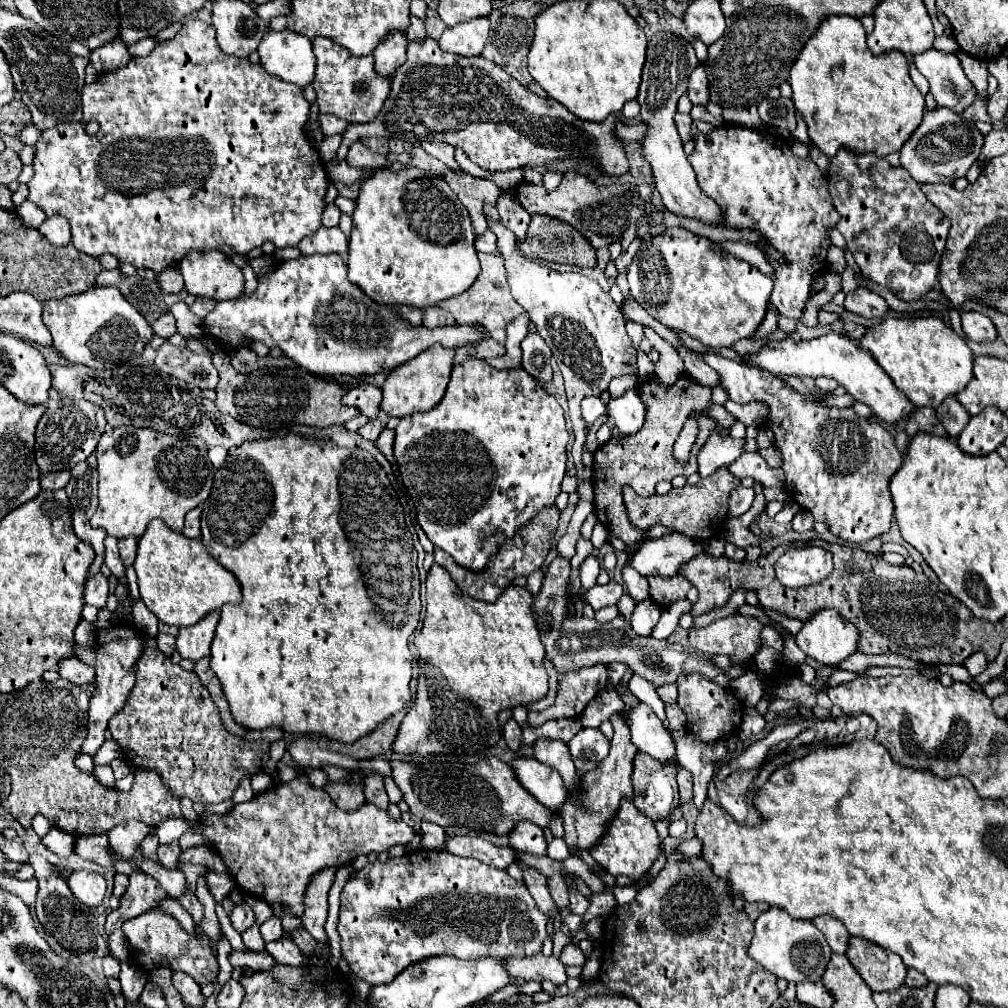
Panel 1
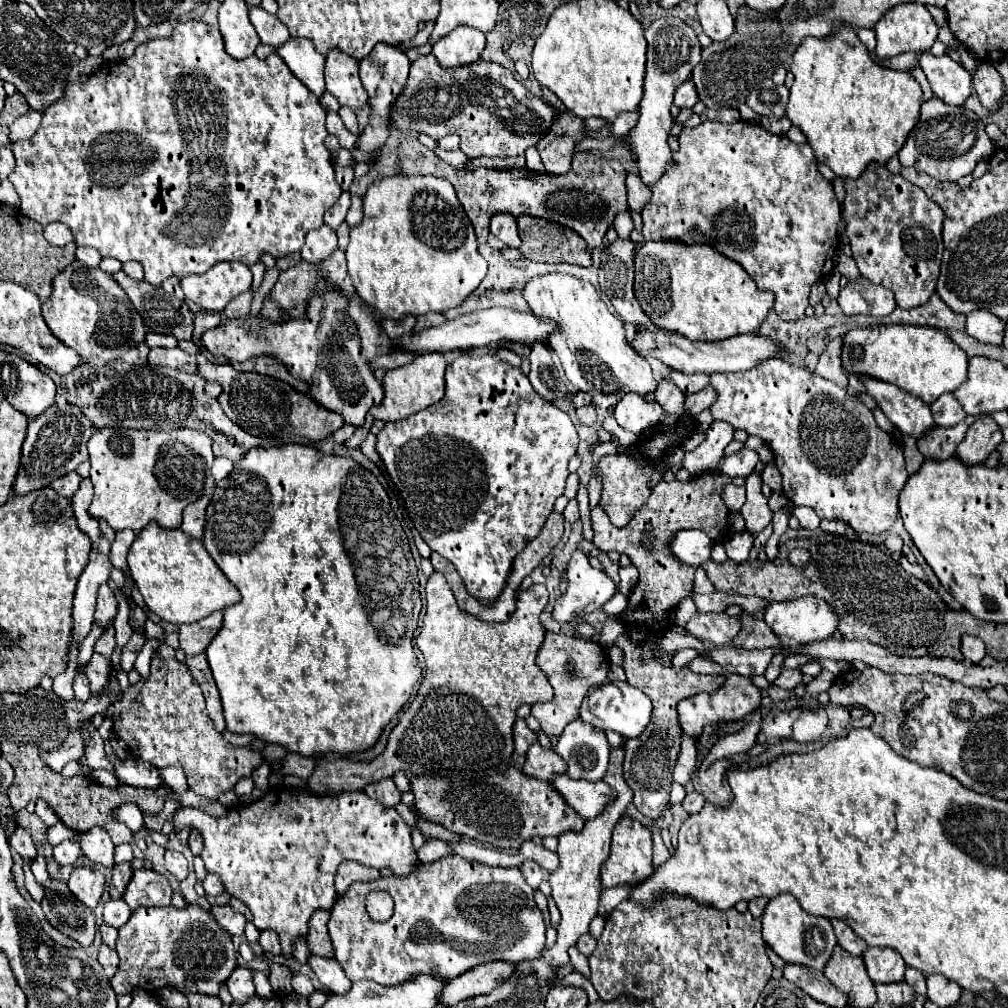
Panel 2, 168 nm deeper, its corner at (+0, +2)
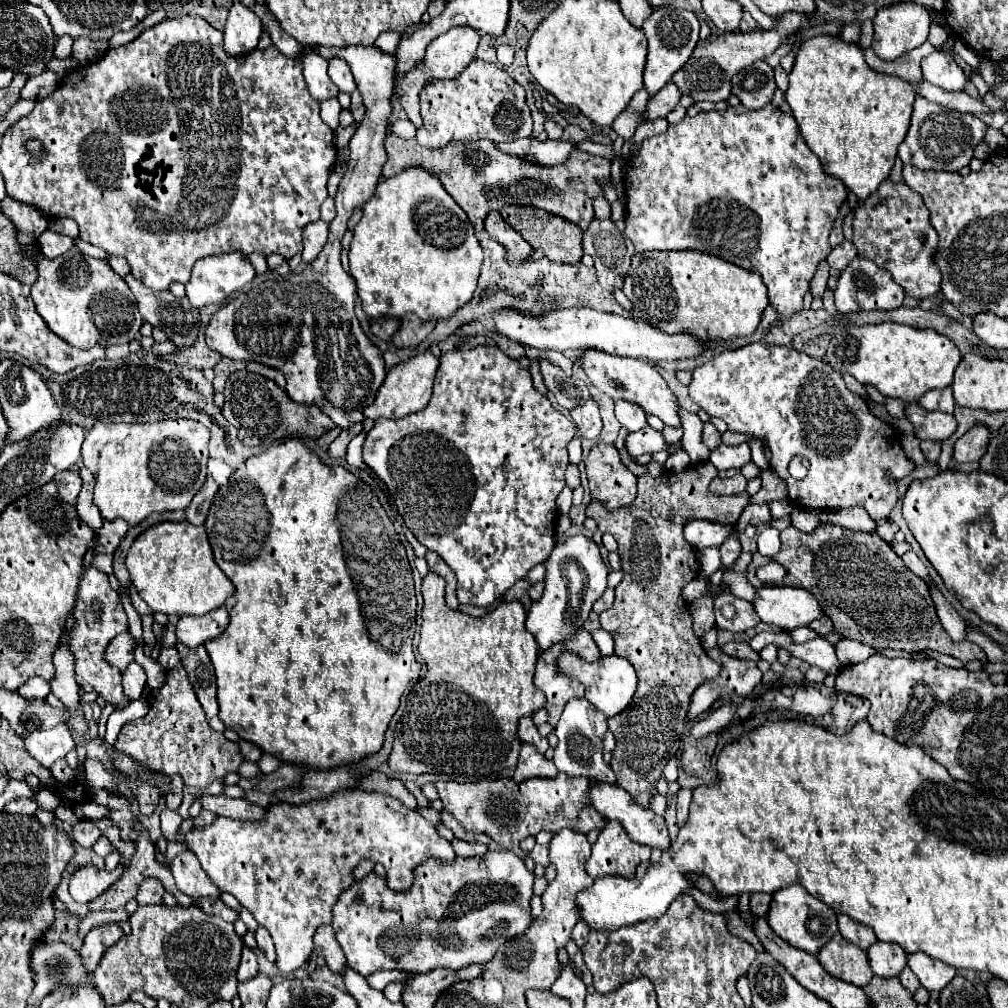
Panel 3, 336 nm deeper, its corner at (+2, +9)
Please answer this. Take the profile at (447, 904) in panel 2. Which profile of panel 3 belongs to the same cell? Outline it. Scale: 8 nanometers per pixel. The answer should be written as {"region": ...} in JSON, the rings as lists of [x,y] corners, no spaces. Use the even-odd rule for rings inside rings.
{"region":[[[509,850],[487,852],[475,858],[457,856],[451,862],[427,858],[415,868],[409,890],[389,890],[387,880],[375,872],[349,886],[333,906],[333,930],[345,952],[347,966],[361,976],[369,976],[377,970],[403,970],[413,976],[435,968],[461,970],[469,964],[487,964],[501,944],[529,930],[533,924],[531,896],[533,874],[525,868],[523,860]]]}

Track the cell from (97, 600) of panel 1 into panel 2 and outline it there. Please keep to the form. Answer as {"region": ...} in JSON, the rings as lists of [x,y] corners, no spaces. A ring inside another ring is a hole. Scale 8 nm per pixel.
{"region":[[[103,583],[99,587],[99,595],[97,595],[97,611],[95,611],[95,619],[93,623],[99,625],[103,631],[107,631],[111,627],[111,621],[115,619],[119,611],[119,603],[113,595],[113,591],[109,589],[107,583]]]}

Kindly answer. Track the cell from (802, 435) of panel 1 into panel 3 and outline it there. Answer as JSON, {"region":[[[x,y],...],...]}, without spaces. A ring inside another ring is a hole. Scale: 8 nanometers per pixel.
{"region":[[[753,342],[737,350],[725,350],[693,370],[689,396],[709,416],[725,420],[729,430],[757,436],[771,448],[771,470],[775,470],[787,482],[789,500],[795,506],[821,510],[861,506],[875,522],[879,522],[889,518],[889,512],[899,502],[897,486],[889,484],[883,478],[883,472],[889,470],[895,480],[901,480],[915,468],[915,464],[903,452],[893,428],[869,412],[867,402],[845,386],[841,374],[833,370],[827,360],[797,352],[791,346],[783,348],[765,342]],[[797,454],[805,456],[811,464],[809,474],[803,480],[795,480],[787,470],[789,460]]]}

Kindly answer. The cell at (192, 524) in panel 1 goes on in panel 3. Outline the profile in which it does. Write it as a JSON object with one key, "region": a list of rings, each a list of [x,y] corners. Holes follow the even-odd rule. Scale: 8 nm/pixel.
{"region":[[[207,476],[205,486],[195,494],[193,502],[191,502],[189,508],[185,510],[185,516],[187,516],[187,522],[189,522],[189,524],[201,526],[201,524],[205,522],[207,510],[209,510],[209,506],[211,506],[211,500],[213,500],[217,488],[219,488],[219,484],[217,484],[211,476]]]}

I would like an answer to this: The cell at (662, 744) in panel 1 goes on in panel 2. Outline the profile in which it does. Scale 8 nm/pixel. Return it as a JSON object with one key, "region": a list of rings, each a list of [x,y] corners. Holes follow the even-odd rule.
{"region":[[[605,681],[603,685],[589,690],[580,707],[580,718],[589,721],[591,725],[597,725],[603,731],[613,729],[625,739],[629,739],[629,737],[639,737],[643,733],[643,729],[651,719],[651,709],[653,709],[651,699],[633,685],[625,681],[617,681],[617,683]]]}

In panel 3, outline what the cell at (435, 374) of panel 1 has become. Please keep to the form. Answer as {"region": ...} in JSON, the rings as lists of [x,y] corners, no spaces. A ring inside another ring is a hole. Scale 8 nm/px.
{"region":[[[421,352],[405,362],[399,362],[391,370],[387,370],[387,378],[381,384],[377,398],[371,406],[363,410],[365,418],[377,420],[377,418],[405,418],[407,414],[419,412],[423,406],[427,406],[431,394],[433,394],[433,382],[439,368],[439,358],[431,352]]]}

